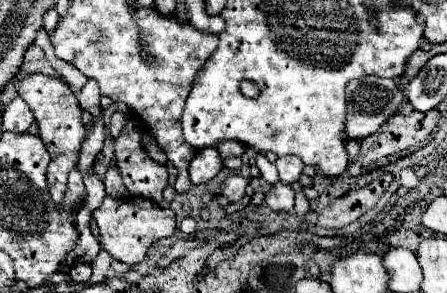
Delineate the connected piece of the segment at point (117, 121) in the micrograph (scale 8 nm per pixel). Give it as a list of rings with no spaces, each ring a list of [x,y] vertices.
[[[115,111],[115,113],[111,115],[111,121],[109,121],[109,135],[111,135],[111,137],[117,137],[117,135],[121,133],[121,129],[123,129],[125,121],[127,121],[127,117],[125,117],[123,113]]]

